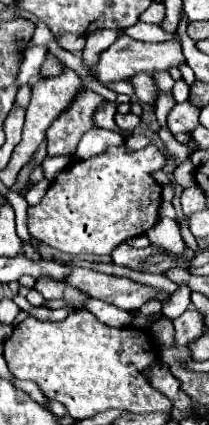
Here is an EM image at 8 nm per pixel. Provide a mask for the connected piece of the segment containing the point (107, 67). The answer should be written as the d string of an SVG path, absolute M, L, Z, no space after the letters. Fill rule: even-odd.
M120 35L116 39L116 43L110 45L108 51L104 51L100 55L100 61L96 65L96 75L94 79L108 85L112 81L124 81L124 77L128 77L128 73L140 73L140 71L168 71L170 67L178 67L182 65L184 53L182 53L182 45L180 39L170 39L170 41L162 41L162 43L144 43L144 41L134 41L128 35Z

